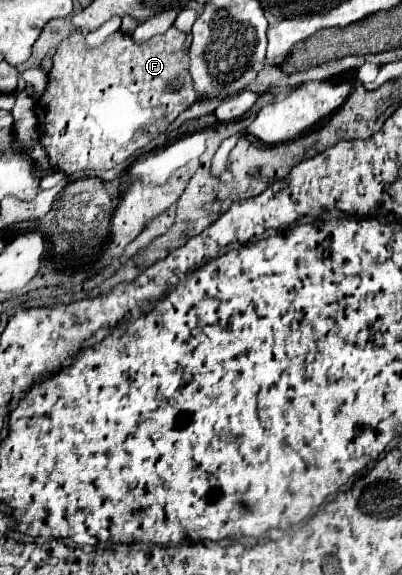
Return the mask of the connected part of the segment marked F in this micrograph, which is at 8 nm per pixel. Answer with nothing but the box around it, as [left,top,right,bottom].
[35,27,197,175]

